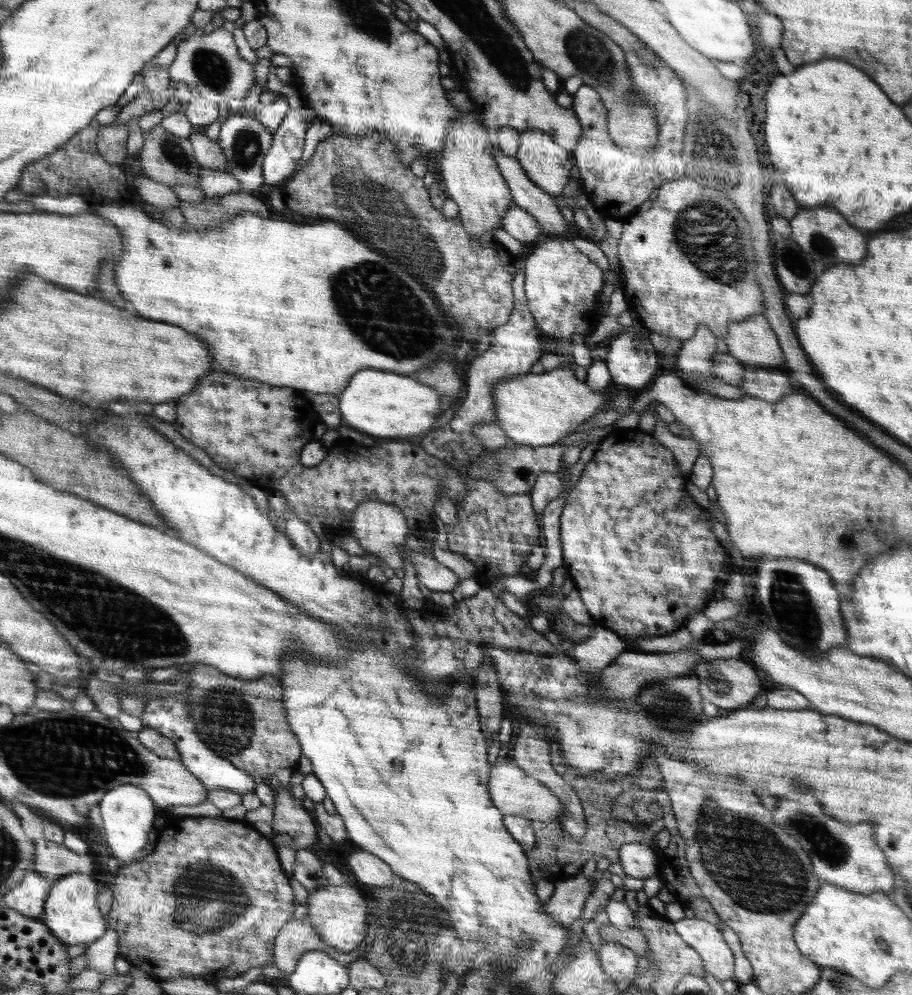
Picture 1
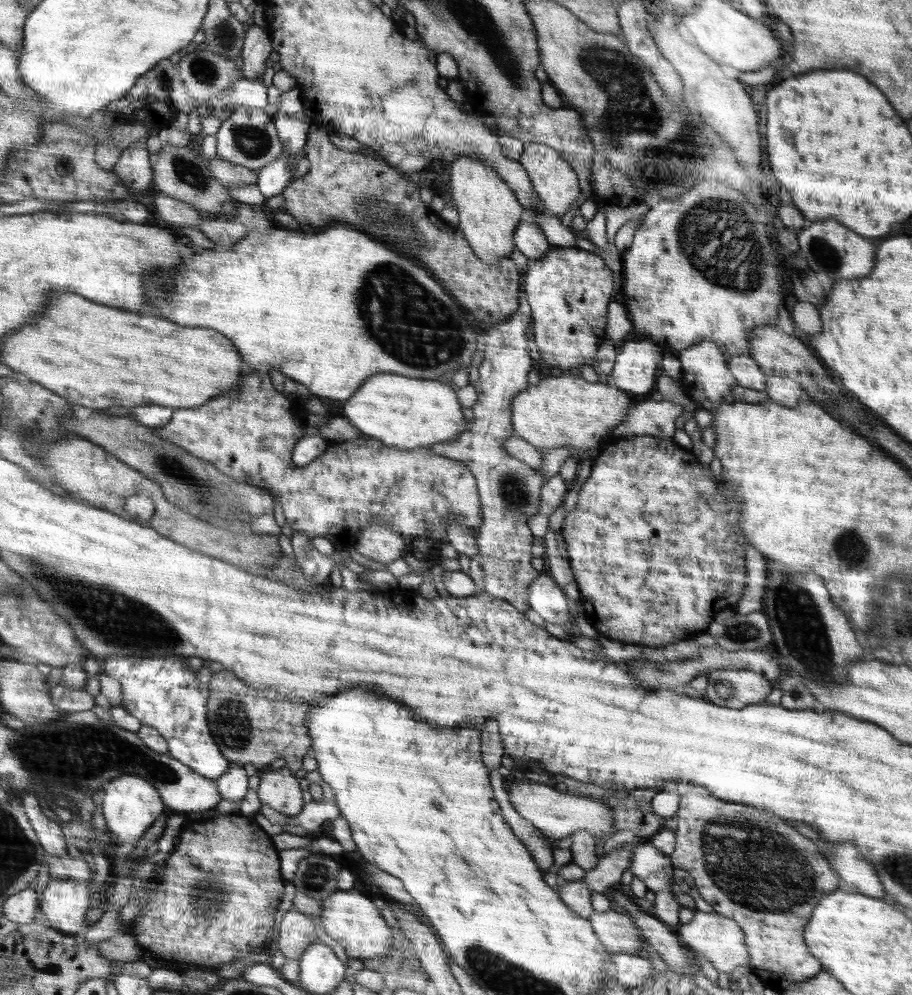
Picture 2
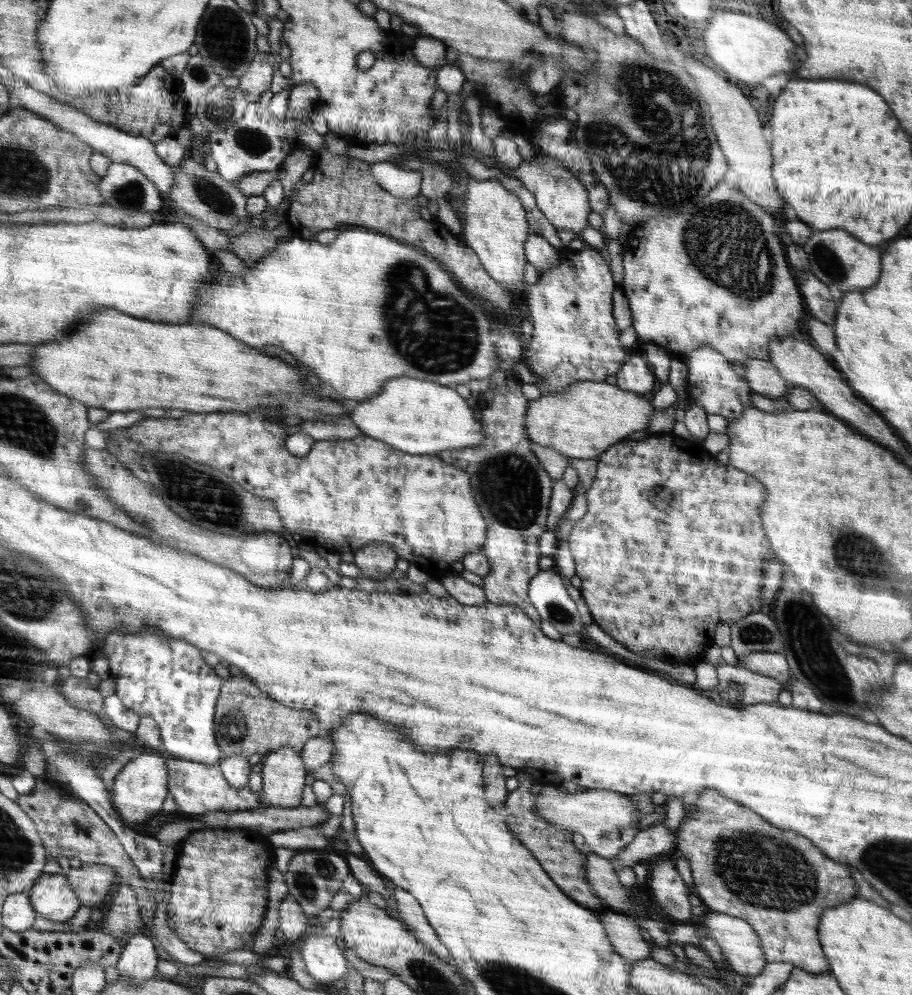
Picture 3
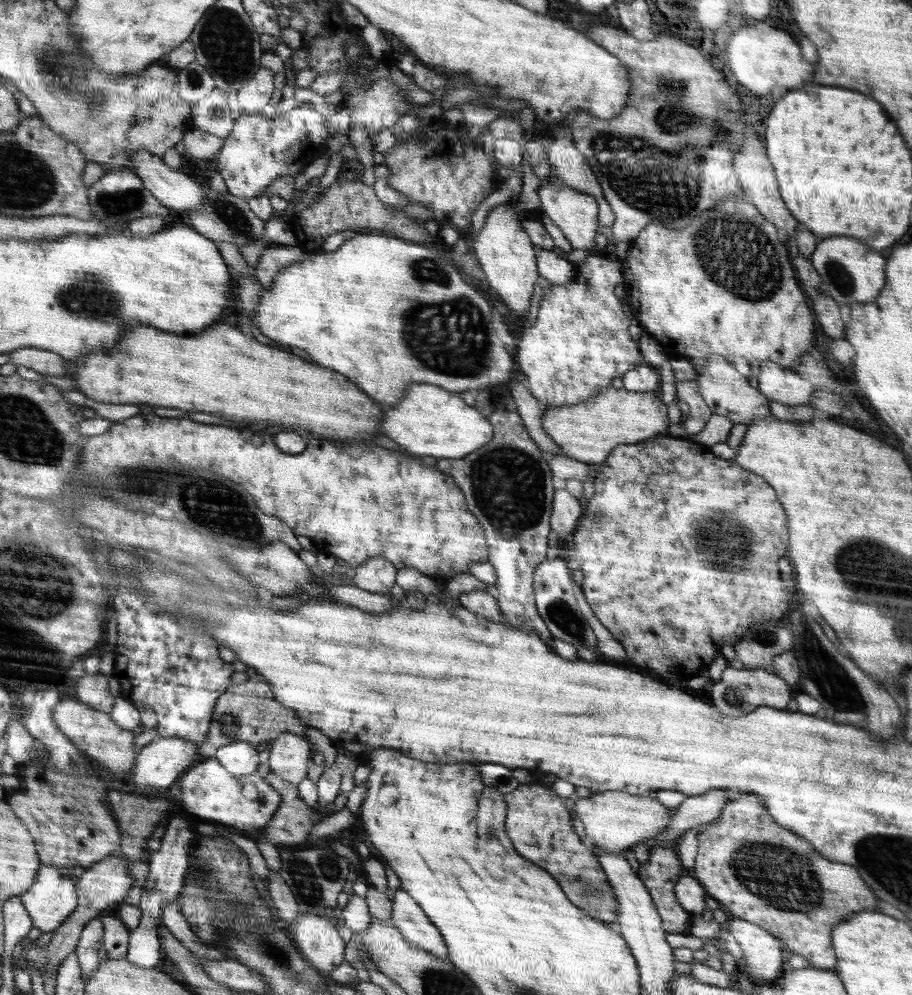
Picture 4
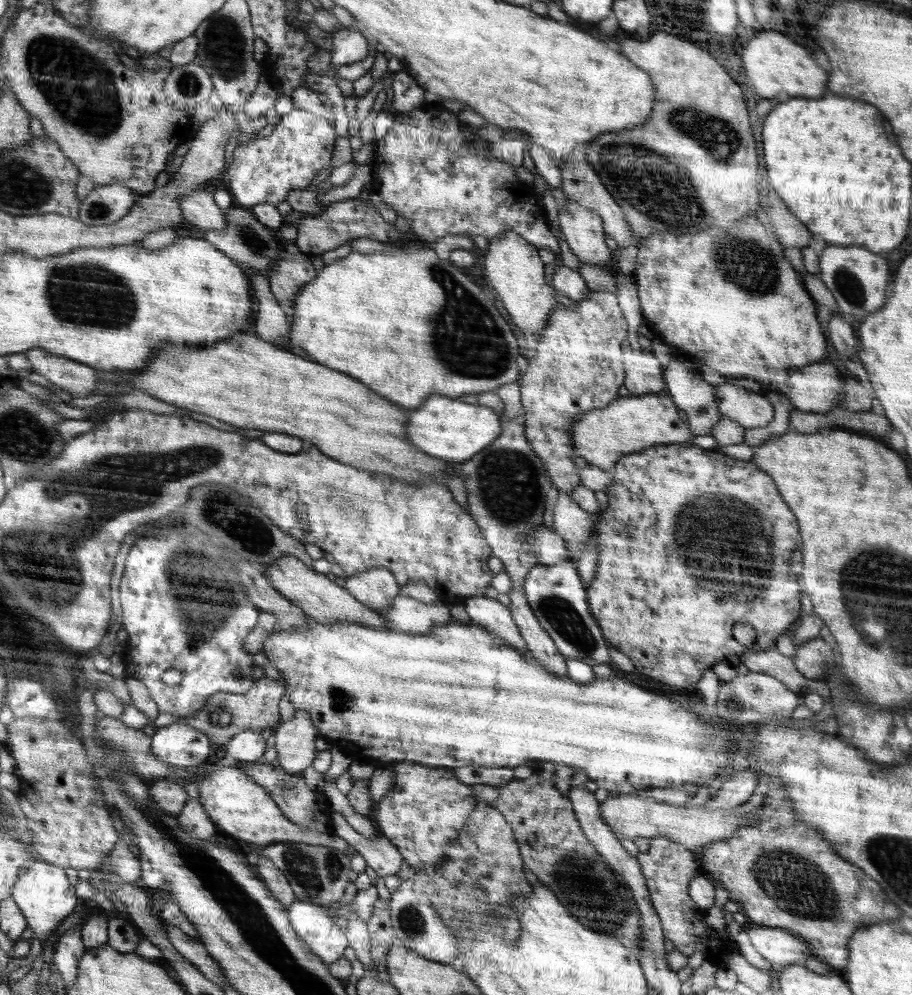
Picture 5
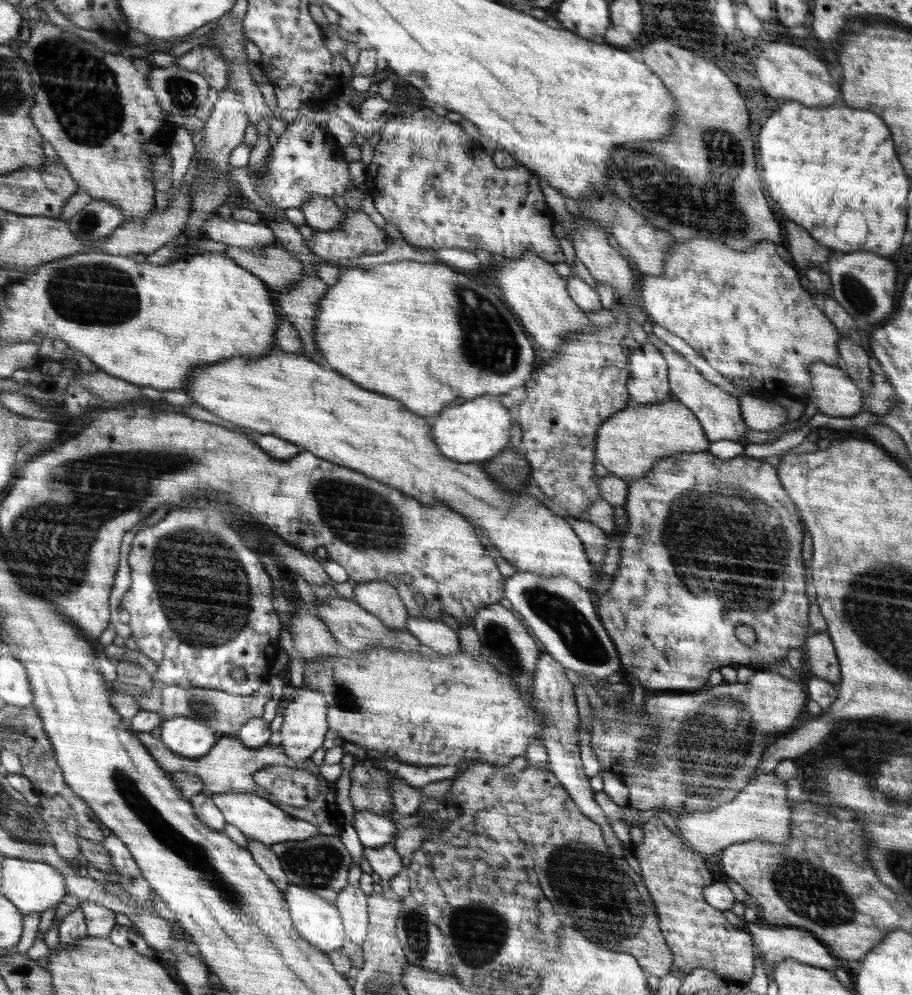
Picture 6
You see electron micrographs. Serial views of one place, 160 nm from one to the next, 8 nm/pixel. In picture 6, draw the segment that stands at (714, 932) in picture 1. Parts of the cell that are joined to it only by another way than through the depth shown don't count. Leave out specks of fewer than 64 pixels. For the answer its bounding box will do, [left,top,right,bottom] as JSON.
[745,923,841,971]

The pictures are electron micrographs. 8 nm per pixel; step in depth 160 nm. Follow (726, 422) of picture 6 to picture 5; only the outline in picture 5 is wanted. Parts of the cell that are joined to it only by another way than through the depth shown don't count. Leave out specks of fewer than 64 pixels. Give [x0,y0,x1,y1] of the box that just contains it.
[666,356,724,434]

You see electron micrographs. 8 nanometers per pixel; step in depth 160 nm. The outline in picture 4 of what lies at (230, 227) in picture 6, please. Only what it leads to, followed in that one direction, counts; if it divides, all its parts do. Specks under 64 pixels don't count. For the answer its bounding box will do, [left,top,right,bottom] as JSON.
[129,148,202,214]

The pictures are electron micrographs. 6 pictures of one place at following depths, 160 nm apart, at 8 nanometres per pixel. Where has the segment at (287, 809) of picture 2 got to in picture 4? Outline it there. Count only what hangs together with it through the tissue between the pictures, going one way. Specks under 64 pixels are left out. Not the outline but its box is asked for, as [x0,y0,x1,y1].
[269,733,310,786]

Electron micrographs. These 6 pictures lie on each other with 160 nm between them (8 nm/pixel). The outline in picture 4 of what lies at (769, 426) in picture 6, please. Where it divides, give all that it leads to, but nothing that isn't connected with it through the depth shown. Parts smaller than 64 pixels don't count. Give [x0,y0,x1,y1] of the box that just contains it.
[697,354,771,425]

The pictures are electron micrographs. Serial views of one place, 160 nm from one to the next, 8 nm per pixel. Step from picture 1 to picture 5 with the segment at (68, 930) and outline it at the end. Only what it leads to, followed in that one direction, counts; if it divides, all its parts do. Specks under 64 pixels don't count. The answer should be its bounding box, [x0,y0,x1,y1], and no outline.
[11,858,78,948]

